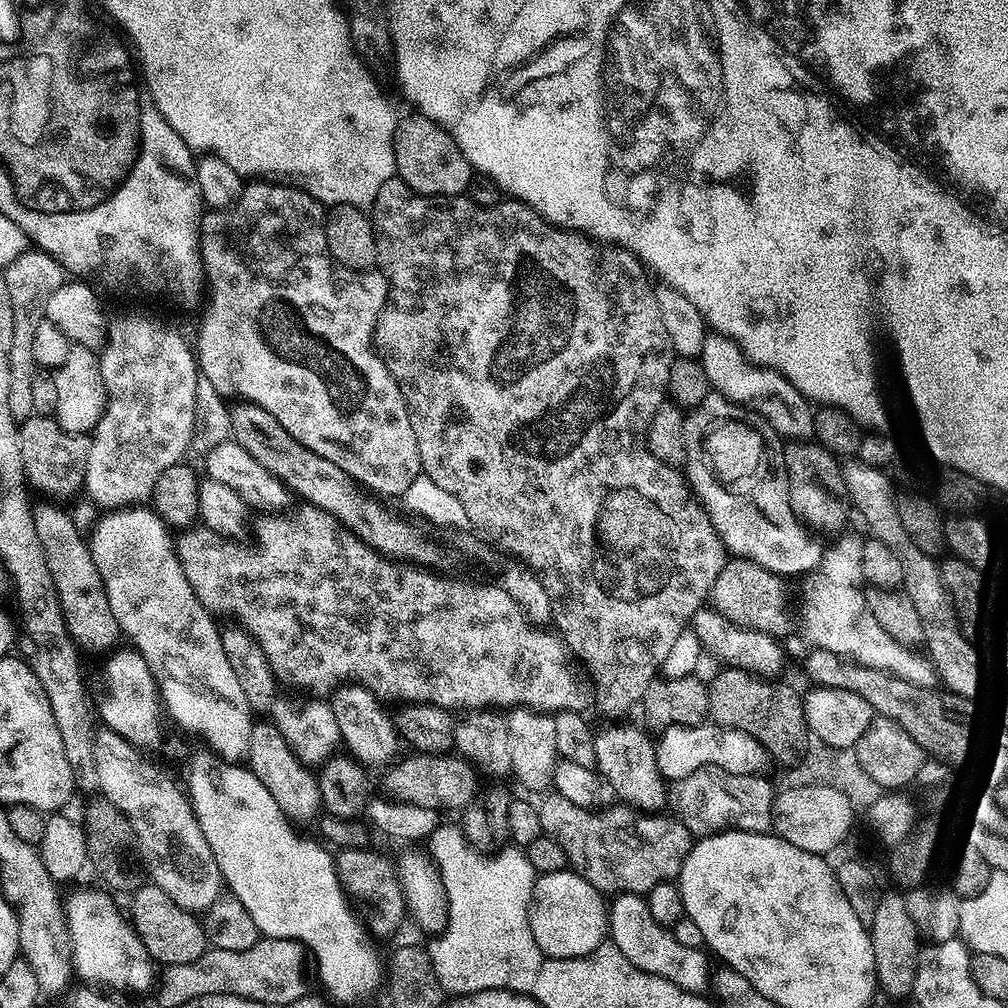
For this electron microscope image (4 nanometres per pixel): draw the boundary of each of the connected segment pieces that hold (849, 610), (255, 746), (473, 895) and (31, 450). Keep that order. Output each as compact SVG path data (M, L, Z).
M820 580L808 581L800 598L798 618L786 648L792 657L800 656L816 648L819 651L834 653L860 663L867 668L878 669L889 675L911 679L916 666L914 653L907 645L890 638L881 628L881 624L871 612L867 598L857 585L842 584L842 587Z
M253 723L246 766L274 794L274 802L278 802L278 810L293 825L308 824L316 815L321 815L320 791L316 781L317 773L301 763L277 731L273 723Z
M445 822L433 829L426 844L430 859L440 872L448 899L448 924L433 939L436 941L426 948L441 989L445 993L452 992L448 994L481 992L484 988L507 988L514 992L531 993L534 978L538 978L538 970L546 957L538 950L534 934L530 934L528 904L532 901L532 887L538 873L525 853L519 847L507 846L485 854L468 843L459 827L451 828Z
M30 415L18 424L18 446L24 478L29 489L37 488L48 495L45 497L64 502L60 500L68 500L76 491L79 493L83 489L89 437L79 432L62 430L62 426L51 415L40 415Z

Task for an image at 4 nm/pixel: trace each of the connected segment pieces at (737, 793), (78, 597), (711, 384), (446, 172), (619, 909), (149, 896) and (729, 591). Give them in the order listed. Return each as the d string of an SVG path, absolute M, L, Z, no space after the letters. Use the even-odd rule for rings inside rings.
M701 766L680 780L671 781L666 804L671 815L681 820L696 838L729 830L768 834L772 832L769 805L773 792L774 787L764 776L730 774L721 768Z
M52 502L44 503L48 504L37 503L33 507L32 517L38 530L38 542L42 542L42 550L46 554L46 566L52 575L64 626L81 653L107 653L117 647L116 639L121 639L122 633L114 618L114 610L110 610L102 574L98 574L98 566L94 566L88 540L85 533L84 536L80 533L79 526L60 509L63 507Z
M715 334L705 335L702 350L698 357L701 370L707 380L707 387L725 396L732 404L745 404L752 412L757 412L770 427L776 432L792 432L796 428L796 416L788 404L805 403L805 398L800 391L782 374L773 368L761 368L759 364L749 364L740 348L730 338Z
M401 115L396 122L392 138L396 175L420 196L459 196L467 193L474 169L462 150L458 150L454 138L430 118L411 115Z
M625 892L617 895L608 908L608 932L611 943L638 970L649 972L655 976L674 982L687 992L703 993L704 987L709 987L708 960L710 956L703 947L693 947L685 942L675 931L659 924L651 917L648 901L643 895L635 892Z
M151 882L131 893L130 923L157 965L192 963L210 948L203 923L169 894ZM196 918L196 920L195 920Z
M728 558L718 578L707 594L711 607L739 628L753 628L759 632L780 633L784 624L784 584L775 572L749 560Z

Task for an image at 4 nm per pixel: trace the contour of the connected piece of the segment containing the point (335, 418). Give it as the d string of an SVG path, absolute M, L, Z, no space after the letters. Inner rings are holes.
M260 178L245 183L240 196L228 208L208 210L200 217L200 262L202 276L206 281L208 309L200 320L196 344L194 340L198 372L208 378L219 393L237 392L245 401L262 406L262 410L274 414L280 425L298 442L302 442L302 446L334 462L334 466L338 466L365 489L376 494L381 492L384 496L399 497L412 479L420 455L410 426L408 408L404 405L404 396L372 343L370 329L377 312L383 308L387 299L388 280L378 270L348 268L332 259L326 246L325 215L325 205L303 188L288 182L269 182ZM250 294L258 294L252 304L256 304L260 314L258 320L266 322L274 346L292 362L292 368L280 370L280 376L234 378L234 362L230 362L230 354L238 340L238 308L242 304L242 320L246 324L246 320L250 320ZM356 430L368 430L376 436L376 454L380 452L380 458L386 458L386 472L378 470L378 464L374 476L356 470L348 462L348 452L328 446L328 440L322 438L328 434L352 436Z

